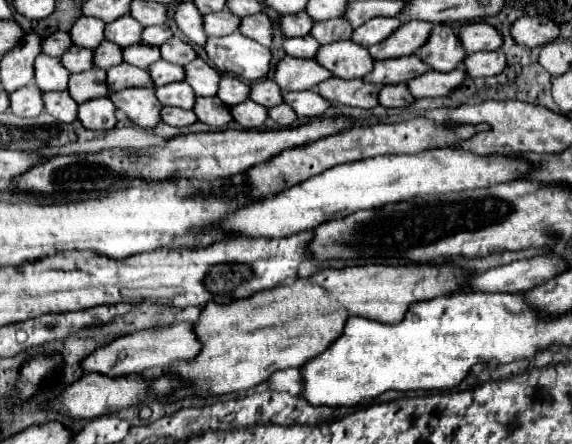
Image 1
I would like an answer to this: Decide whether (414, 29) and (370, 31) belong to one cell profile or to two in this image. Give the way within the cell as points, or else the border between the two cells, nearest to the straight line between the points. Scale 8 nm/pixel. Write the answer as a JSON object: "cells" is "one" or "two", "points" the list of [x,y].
{"cells":"two","points":[[368,49],[388,38],[399,26],[402,26],[403,22]]}

